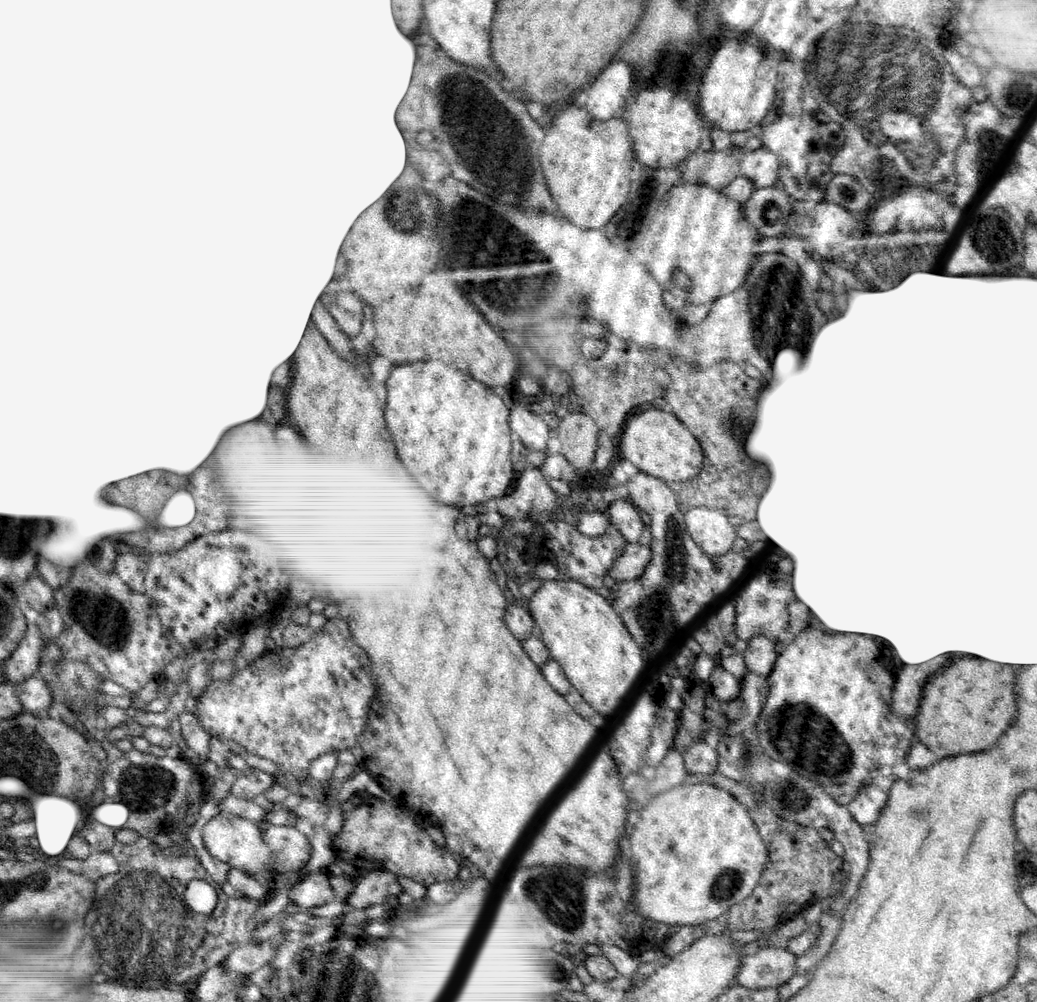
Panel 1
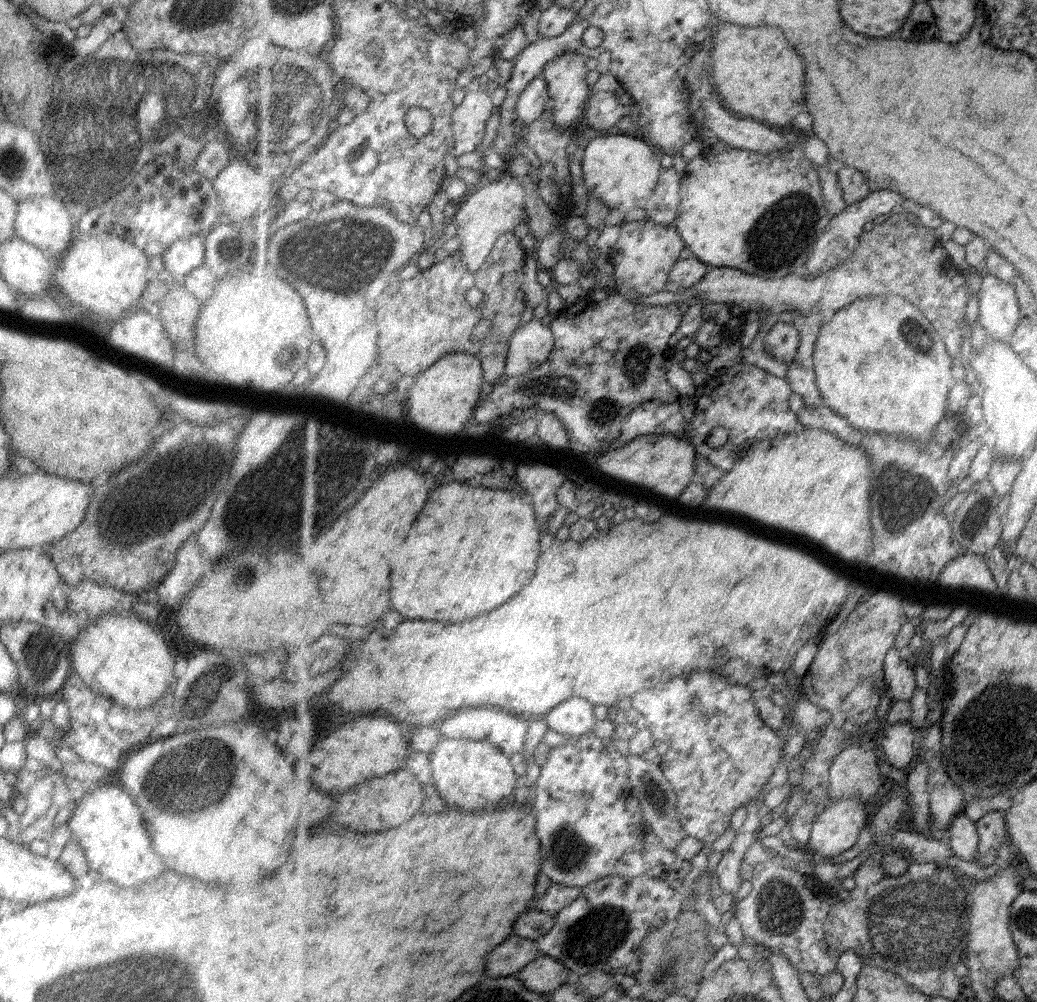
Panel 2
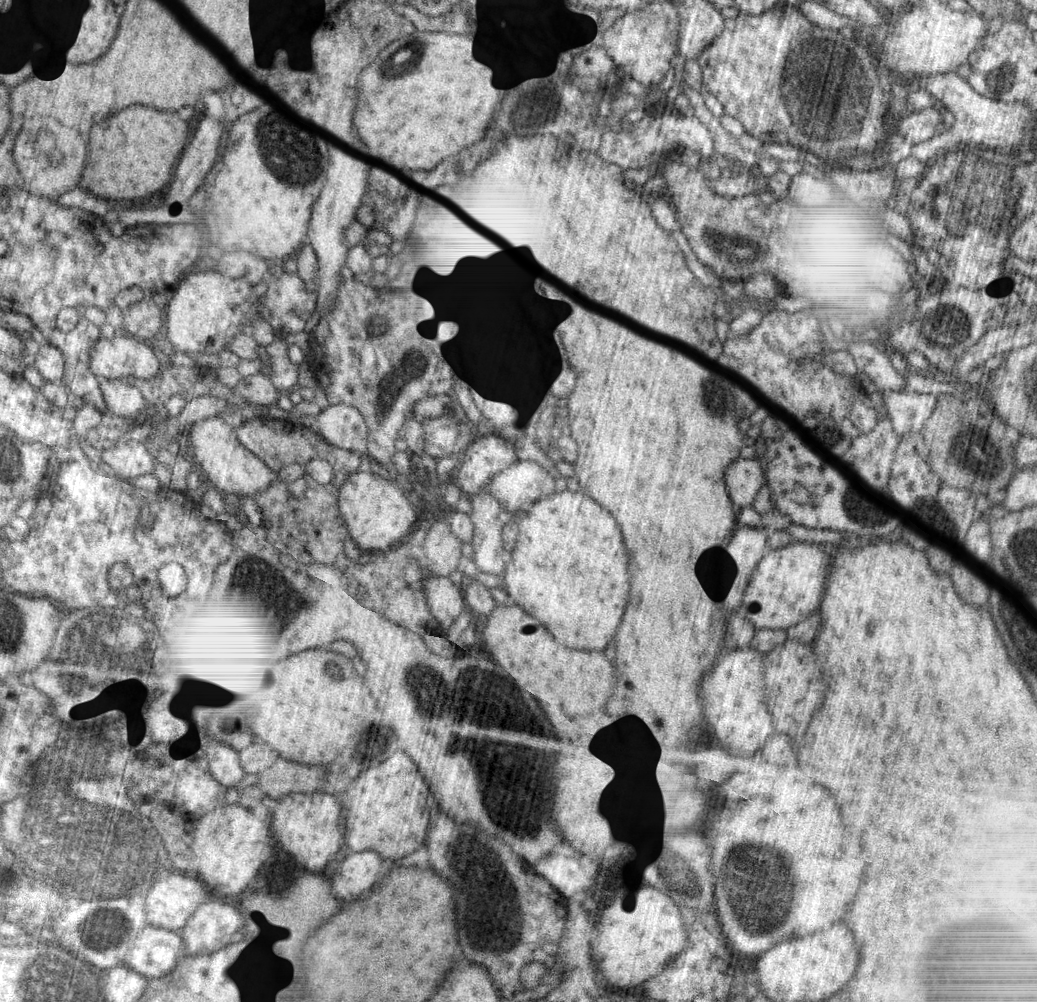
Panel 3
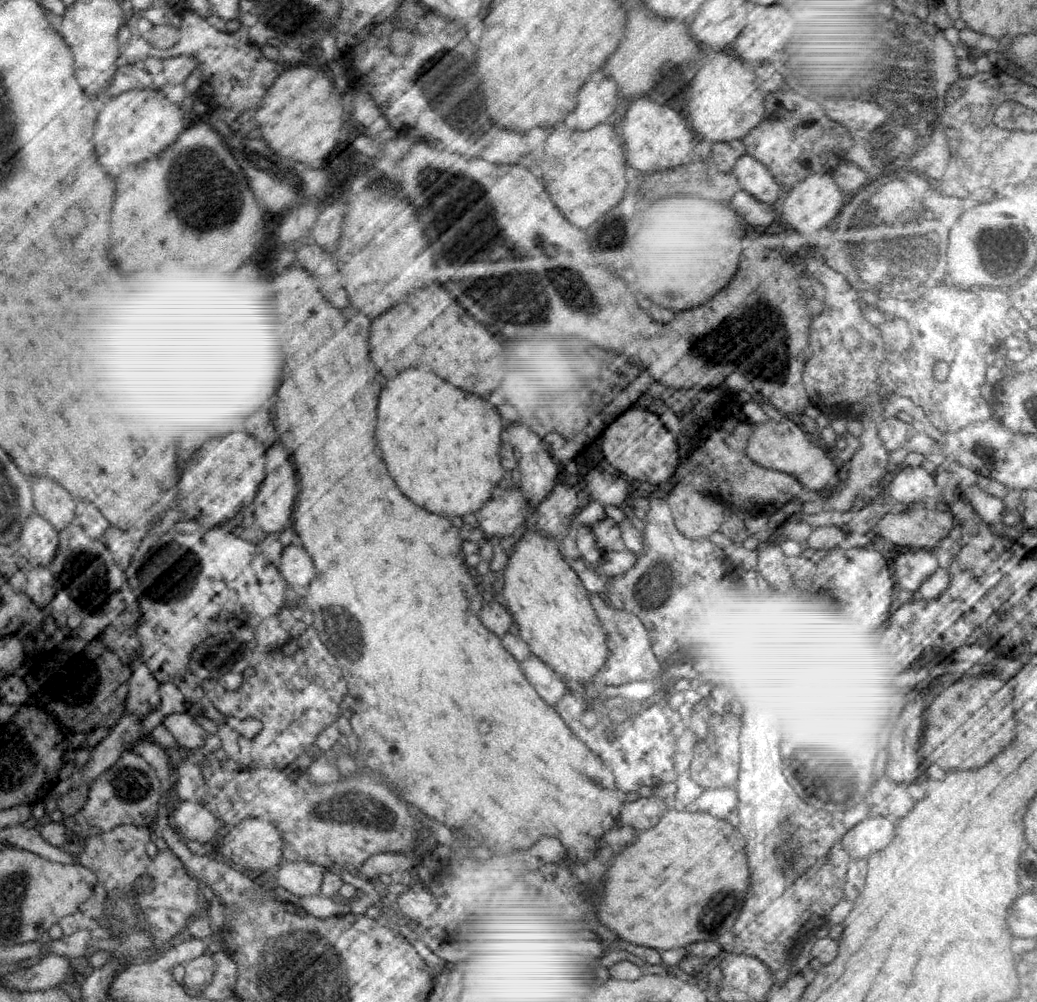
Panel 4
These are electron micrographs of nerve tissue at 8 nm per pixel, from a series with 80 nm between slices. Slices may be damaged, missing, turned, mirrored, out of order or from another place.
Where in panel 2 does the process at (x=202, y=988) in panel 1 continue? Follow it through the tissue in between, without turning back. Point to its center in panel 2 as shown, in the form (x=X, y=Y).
(x=995, y=831)

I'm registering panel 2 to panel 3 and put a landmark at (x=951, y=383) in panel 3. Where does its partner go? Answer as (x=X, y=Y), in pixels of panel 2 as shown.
(x=730, y=927)

